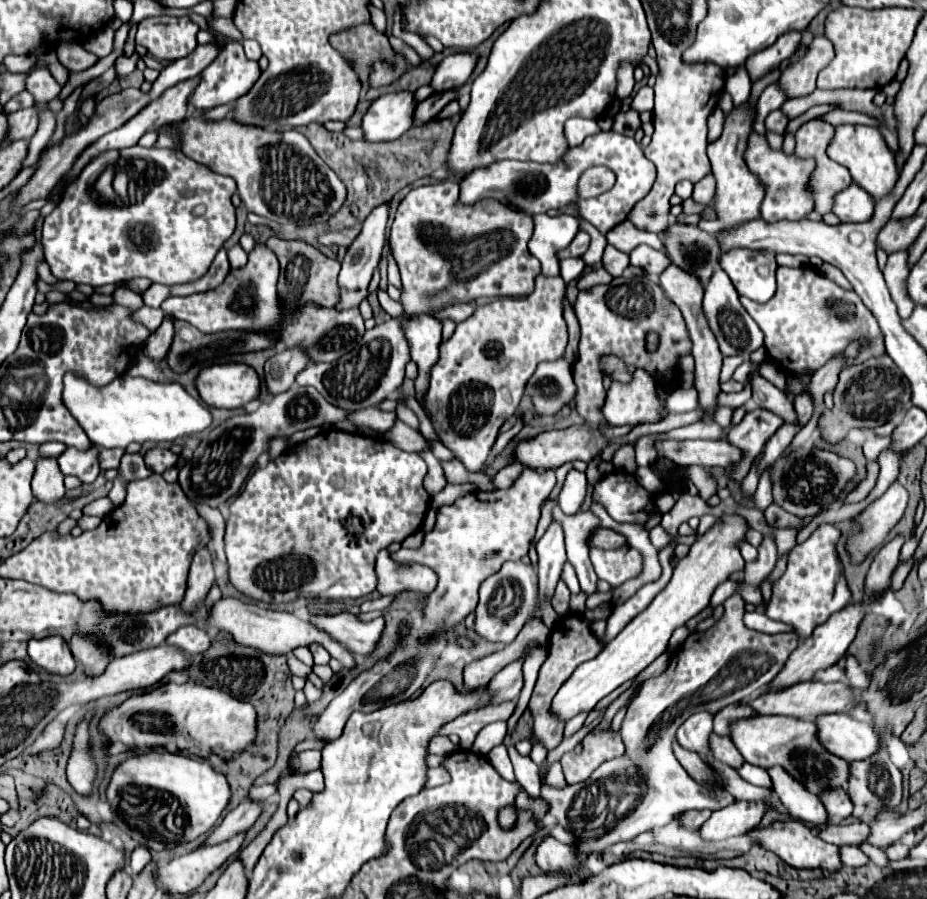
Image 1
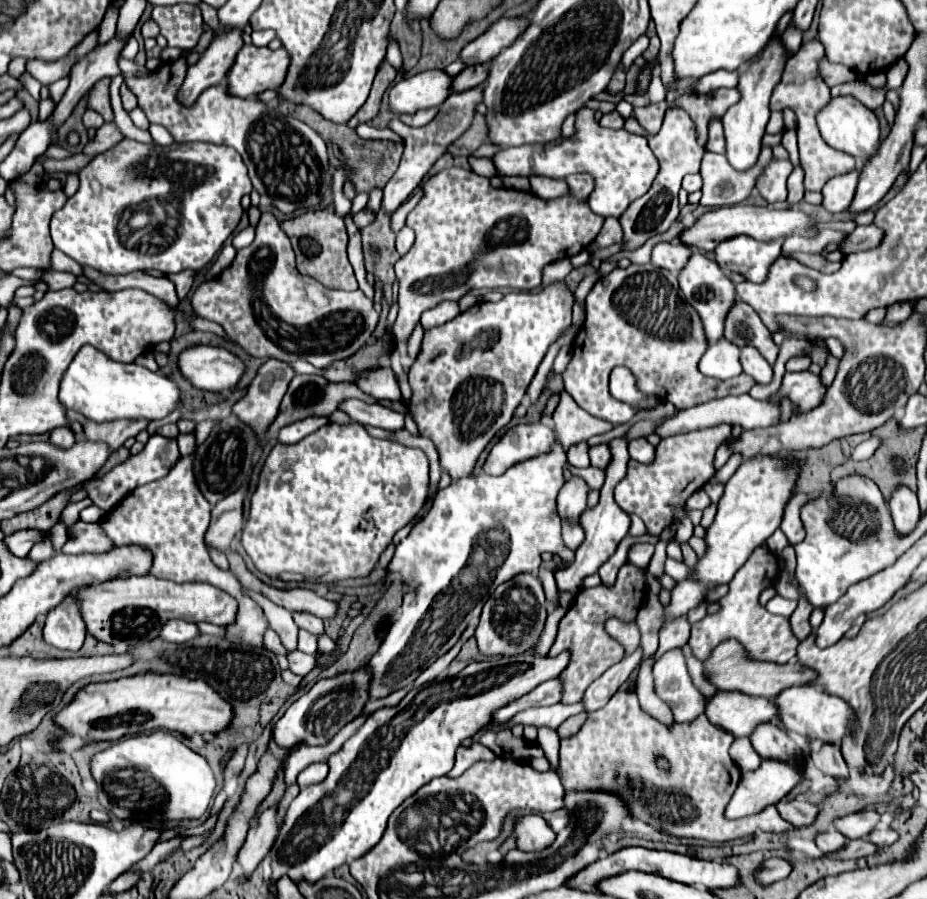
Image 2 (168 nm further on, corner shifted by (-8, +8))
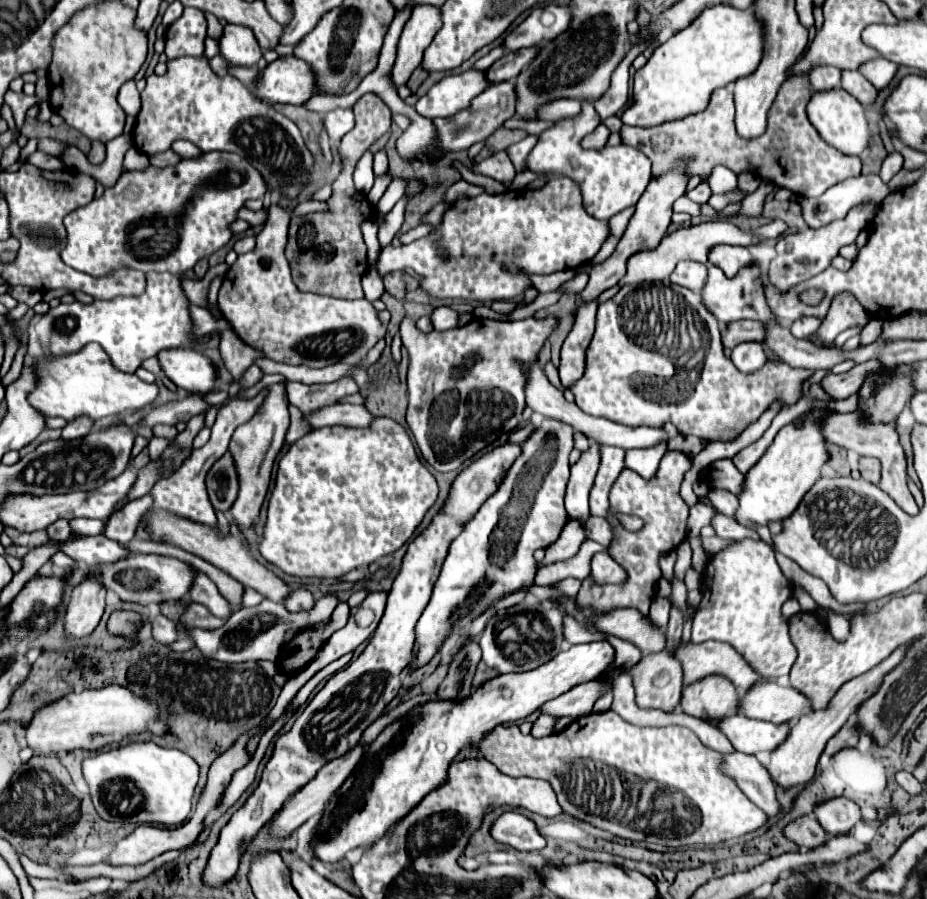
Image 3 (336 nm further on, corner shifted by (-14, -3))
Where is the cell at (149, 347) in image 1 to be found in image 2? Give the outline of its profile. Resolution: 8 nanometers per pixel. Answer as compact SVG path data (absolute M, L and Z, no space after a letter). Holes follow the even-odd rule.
M180 272L178 276L168 276L174 284L176 284L176 292L178 292L178 298L184 300L186 294L190 292L192 288L192 282L194 282L194 272Z

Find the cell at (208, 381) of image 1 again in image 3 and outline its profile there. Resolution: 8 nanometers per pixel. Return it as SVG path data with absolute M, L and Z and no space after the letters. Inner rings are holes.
M164 349L158 355L162 373L178 387L208 393L216 387L214 365L194 349Z

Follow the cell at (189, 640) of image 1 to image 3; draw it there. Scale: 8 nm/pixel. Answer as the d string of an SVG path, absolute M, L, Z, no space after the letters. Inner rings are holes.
M160 613L154 615L154 617L150 619L150 625L152 625L152 637L154 637L158 643L168 645L168 643L172 643L172 641L178 639L178 635L176 635L176 627L174 627L174 621L166 619L164 615L160 615Z

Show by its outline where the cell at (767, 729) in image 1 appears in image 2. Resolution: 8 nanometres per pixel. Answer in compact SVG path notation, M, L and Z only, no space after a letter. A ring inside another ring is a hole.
M718 692L714 698L708 698L706 716L712 720L714 726L724 728L724 730L730 732L734 738L750 738L750 736L754 734L754 730L756 730L762 722L780 724L778 706L776 706L772 700L746 696L746 694L742 694L742 692Z

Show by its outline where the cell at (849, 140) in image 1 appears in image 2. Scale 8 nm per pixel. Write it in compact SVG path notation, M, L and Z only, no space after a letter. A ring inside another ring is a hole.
M852 96L832 98L830 104L818 114L818 128L828 146L832 146L840 152L846 152L854 158L860 158L864 162L870 160L880 146L880 122L876 118L876 114L872 110L868 110L866 106L862 106Z

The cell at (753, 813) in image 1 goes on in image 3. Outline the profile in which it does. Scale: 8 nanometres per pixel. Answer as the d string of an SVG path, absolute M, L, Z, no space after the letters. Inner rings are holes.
M908 643L906 645L900 645L892 655L888 655L880 665L876 665L874 669L866 671L864 675L860 677L854 677L850 679L848 683L844 683L840 687L840 691L836 691L836 695L830 699L828 707L826 709L818 709L818 711L810 711L806 715L802 715L794 725L792 725L792 731L790 735L786 737L786 741L776 747L770 755L770 763L766 765L770 777L774 783L782 785L782 787L790 787L790 785L798 785L798 783L808 783L808 779L812 779L812 775L816 773L816 763L818 763L818 757L820 753L824 751L826 743L830 737L834 737L842 725L858 711L858 707L868 701L878 689L880 689L880 683L884 681L884 677L902 663L904 655L908 653Z

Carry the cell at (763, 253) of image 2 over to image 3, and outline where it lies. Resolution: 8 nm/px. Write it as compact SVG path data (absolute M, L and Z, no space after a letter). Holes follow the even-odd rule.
M714 245L708 253L708 261L716 267L720 267L724 271L724 275L732 277L736 275L736 271L740 271L740 267L744 267L746 263L752 263L752 255L748 253L746 247L740 245Z

